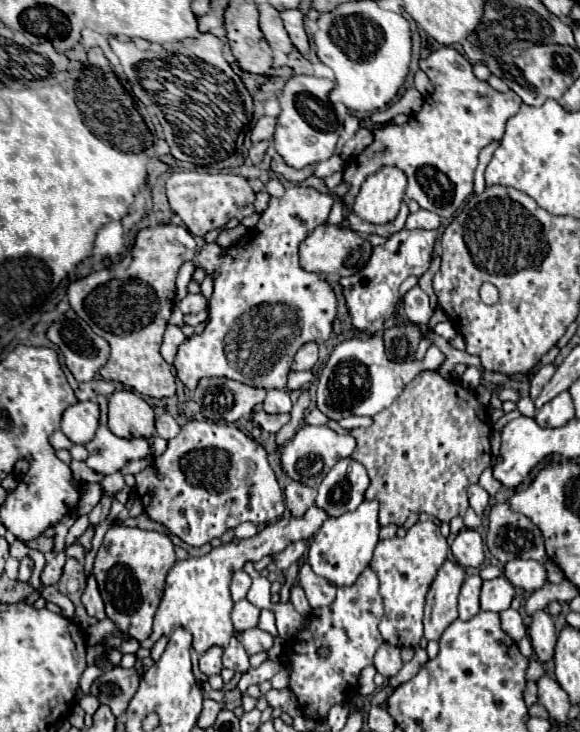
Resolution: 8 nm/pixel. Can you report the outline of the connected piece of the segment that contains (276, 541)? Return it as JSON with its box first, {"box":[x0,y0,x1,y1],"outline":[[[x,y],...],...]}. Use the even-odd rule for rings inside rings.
{"box":[140,507,328,653],"outline":[[[310,507],[304,513],[304,517],[290,517],[290,519],[282,517],[276,523],[262,527],[262,531],[258,531],[250,539],[240,539],[238,543],[220,545],[204,557],[190,557],[186,561],[176,561],[176,565],[170,569],[170,573],[166,577],[164,597],[162,597],[160,607],[154,617],[154,633],[150,635],[150,639],[140,642],[140,646],[150,649],[162,635],[169,638],[180,626],[192,633],[192,637],[194,637],[192,645],[198,653],[204,653],[214,645],[226,647],[230,637],[234,635],[234,627],[232,627],[232,619],[230,619],[230,613],[234,607],[234,601],[230,595],[232,573],[242,569],[248,561],[260,561],[262,557],[268,557],[268,555],[274,557],[286,545],[300,541],[300,539],[310,539],[320,529],[324,519],[328,519],[328,515],[324,511],[320,511],[318,507]]]}

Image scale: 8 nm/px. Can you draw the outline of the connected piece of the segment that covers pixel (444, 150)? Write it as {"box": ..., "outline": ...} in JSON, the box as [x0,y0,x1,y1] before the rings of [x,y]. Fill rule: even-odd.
{"box":[344,47,522,217],"outline":[[[452,47],[432,51],[420,61],[420,69],[434,83],[434,93],[408,123],[386,125],[384,129],[374,131],[374,143],[356,157],[356,165],[346,165],[344,181],[350,183],[350,191],[344,197],[344,203],[354,201],[362,181],[370,173],[394,165],[408,177],[406,195],[410,199],[440,217],[452,217],[466,197],[474,193],[474,169],[478,165],[480,149],[494,139],[502,139],[508,117],[522,105],[522,99],[514,91],[500,93],[486,81],[478,81],[468,59]]]}

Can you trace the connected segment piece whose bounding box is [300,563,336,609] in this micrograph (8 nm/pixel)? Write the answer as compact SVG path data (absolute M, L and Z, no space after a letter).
M304 563L300 567L300 585L306 591L308 603L312 605L312 609L316 607L326 607L328 603L332 603L332 599L336 597L336 587L330 585L326 579L318 577L308 563Z

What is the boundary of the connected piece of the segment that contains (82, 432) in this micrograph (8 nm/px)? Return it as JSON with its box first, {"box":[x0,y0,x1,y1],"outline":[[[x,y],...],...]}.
{"box":[62,401,100,445],"outline":[[[78,401],[76,405],[68,407],[62,417],[62,433],[74,445],[86,445],[94,439],[98,429],[100,409],[92,401]]]}

